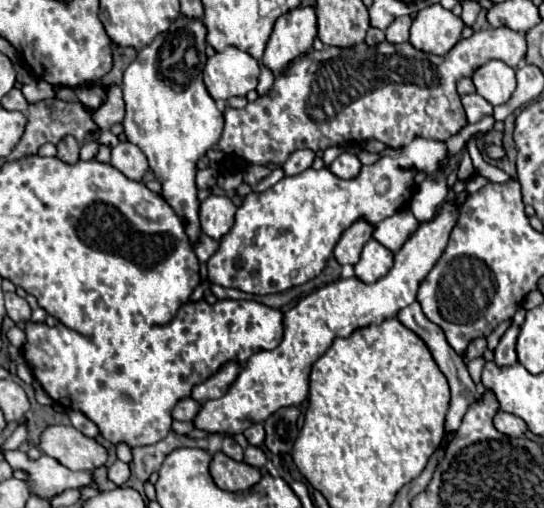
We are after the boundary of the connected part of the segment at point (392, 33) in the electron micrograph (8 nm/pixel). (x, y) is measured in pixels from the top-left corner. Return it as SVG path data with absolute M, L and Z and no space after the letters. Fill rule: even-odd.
M397 17L387 29L387 41L389 43L405 43L409 39L409 27L411 27L411 17Z

